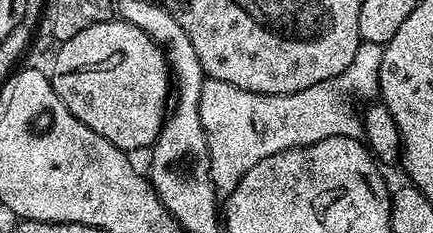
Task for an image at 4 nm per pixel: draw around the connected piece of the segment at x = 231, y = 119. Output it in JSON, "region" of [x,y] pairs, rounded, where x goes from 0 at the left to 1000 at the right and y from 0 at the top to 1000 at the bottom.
{"region":[[[836,180],[820,223],[820,258],[778,335],[727,361],[718,378],[700,378],[700,395],[670,403],[591,403],[577,386],[552,378],[543,361],[524,361],[524,343],[476,335],[469,386],[460,395],[460,515],[469,541],[478,635],[483,639],[483,734],[492,807],[501,824],[527,824],[552,790],[552,773],[598,687],[684,627],[716,627],[737,601],[758,592],[831,597],[838,575],[836,494],[815,459],[815,421],[861,429],[873,416],[875,292],[885,275],[885,202],[875,189]]]}

